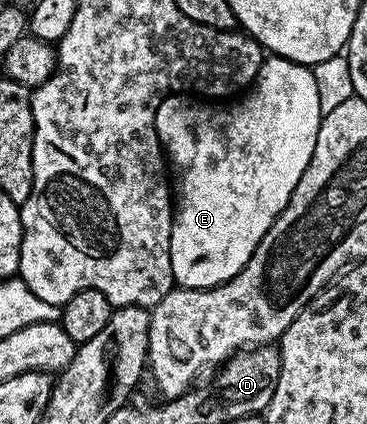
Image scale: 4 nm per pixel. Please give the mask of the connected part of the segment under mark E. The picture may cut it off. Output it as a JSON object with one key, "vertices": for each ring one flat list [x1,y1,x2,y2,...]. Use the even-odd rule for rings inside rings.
{"vertices":[[264,57,259,75,235,101,216,104,195,96,170,94,157,108,157,136,173,171,173,186,177,191,173,198,169,260,173,264,175,286,185,290,220,286,245,268,265,232,269,232,285,204,289,204,289,196,293,196,293,188,297,188,297,180,301,180,305,168,309,168,313,148,317,148,319,122,324,114,312,67,301,66,288,58]]}

